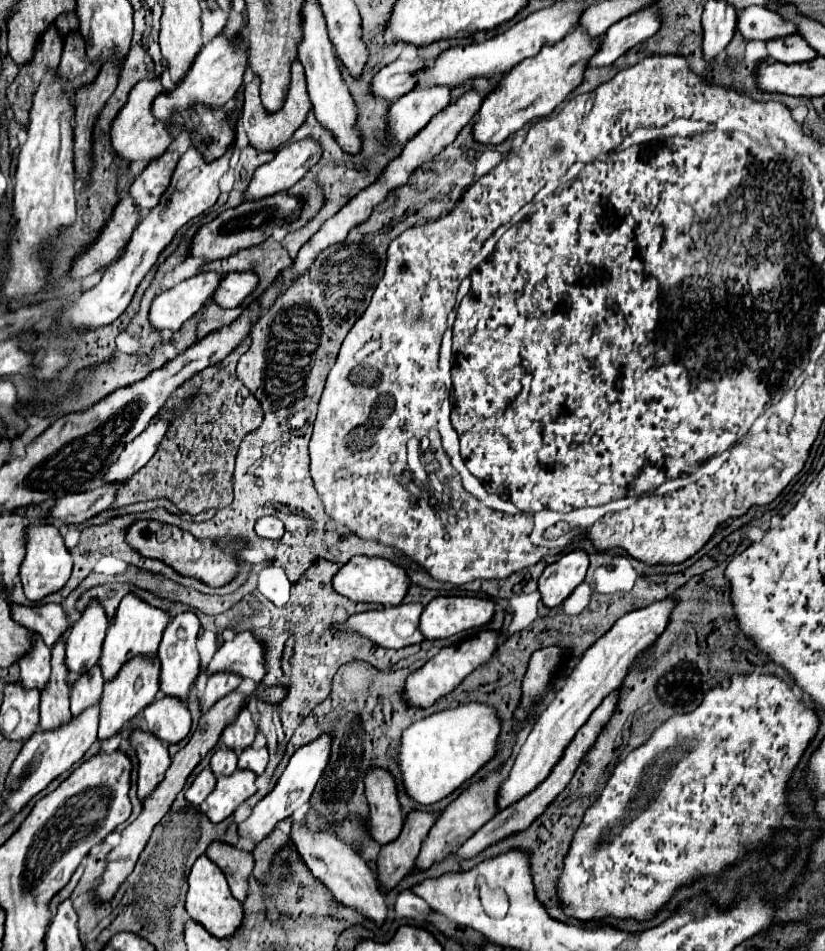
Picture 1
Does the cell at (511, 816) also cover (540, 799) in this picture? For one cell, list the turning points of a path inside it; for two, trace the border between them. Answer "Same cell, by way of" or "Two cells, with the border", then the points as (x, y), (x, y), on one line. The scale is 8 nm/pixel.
Same cell, by way of (525, 813)

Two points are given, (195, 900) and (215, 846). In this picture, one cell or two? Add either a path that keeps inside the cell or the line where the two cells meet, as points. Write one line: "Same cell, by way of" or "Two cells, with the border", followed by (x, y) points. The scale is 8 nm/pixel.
Two cells, with the border (205, 854), (222, 870), (222, 873), (224, 873), (224, 875), (226, 876), (228, 887), (230, 888), (232, 895), (238, 901), (243, 902)

